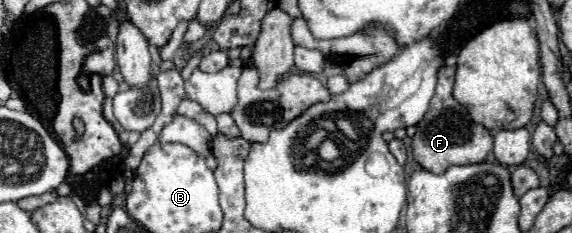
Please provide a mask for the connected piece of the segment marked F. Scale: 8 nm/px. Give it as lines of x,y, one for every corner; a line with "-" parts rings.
442,67
438,73
438,85
436,93
430,101
430,109
426,113
426,125
424,119
416,125
416,135
412,137
412,155
414,159
432,173
444,173
452,165
472,165
482,163
486,155
492,151
492,135
486,127
472,123
470,115
464,105
460,105
452,97
454,87
454,67

